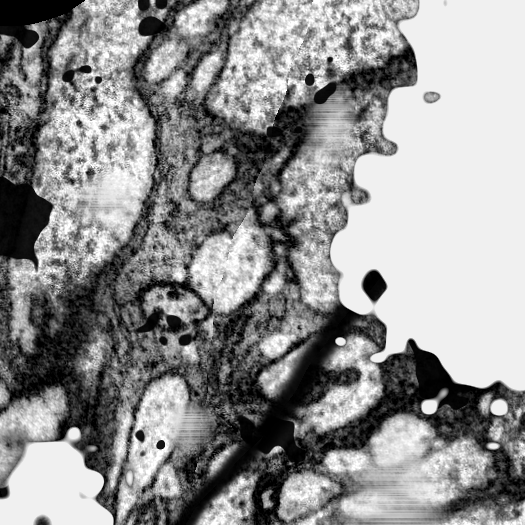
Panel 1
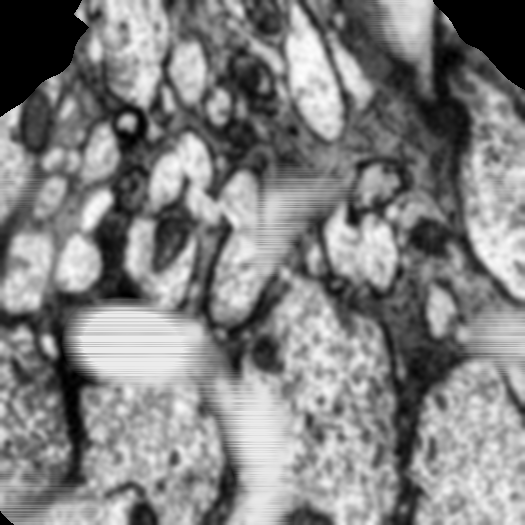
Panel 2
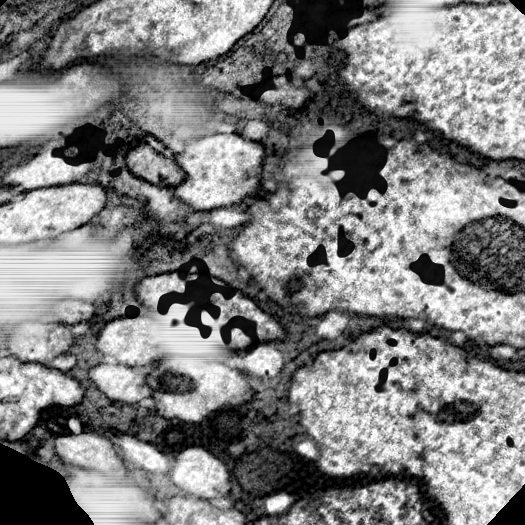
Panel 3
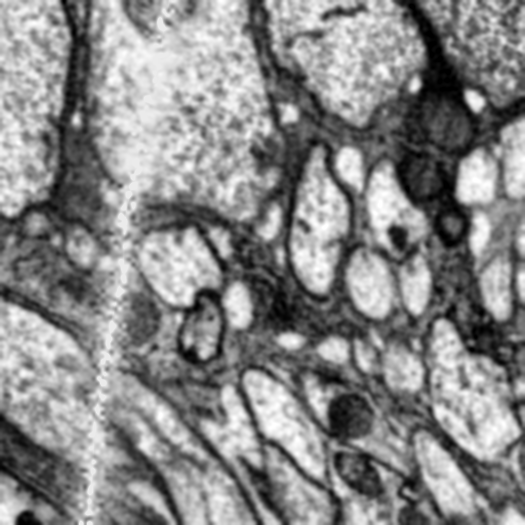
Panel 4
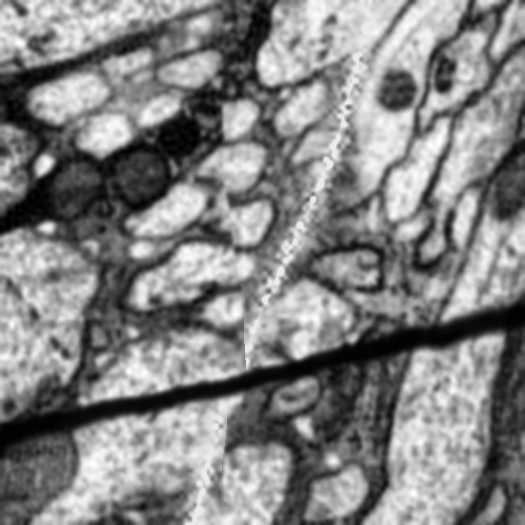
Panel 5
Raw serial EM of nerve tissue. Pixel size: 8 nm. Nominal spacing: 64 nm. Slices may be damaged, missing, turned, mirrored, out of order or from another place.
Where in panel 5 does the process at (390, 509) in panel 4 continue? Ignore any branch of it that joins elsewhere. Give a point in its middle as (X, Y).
(460, 70)

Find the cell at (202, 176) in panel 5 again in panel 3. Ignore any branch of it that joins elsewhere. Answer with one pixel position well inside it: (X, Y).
(117, 381)

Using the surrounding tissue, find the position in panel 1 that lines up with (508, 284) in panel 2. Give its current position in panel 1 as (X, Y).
(148, 137)

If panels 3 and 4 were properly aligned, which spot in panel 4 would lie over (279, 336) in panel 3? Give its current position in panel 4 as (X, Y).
(318, 161)

